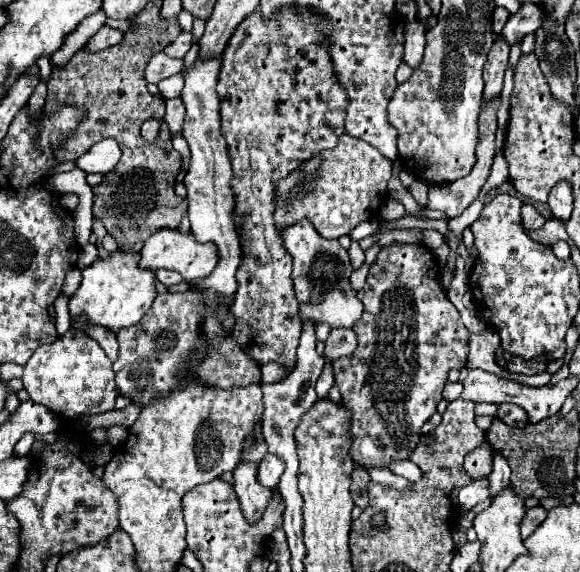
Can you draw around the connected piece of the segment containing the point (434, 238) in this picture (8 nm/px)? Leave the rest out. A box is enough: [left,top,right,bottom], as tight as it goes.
[422,229,444,249]

